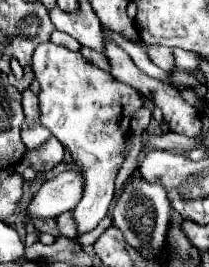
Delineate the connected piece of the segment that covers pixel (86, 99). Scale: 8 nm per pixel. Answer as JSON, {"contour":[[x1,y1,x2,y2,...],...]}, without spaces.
{"contour":[[52,41,36,47,32,69,40,83,40,121,72,153,84,177,82,199,72,209,78,235,84,235,108,215,114,197,114,179,124,161,122,143,142,99,136,89,100,71,88,63,82,53,74,53]]}

